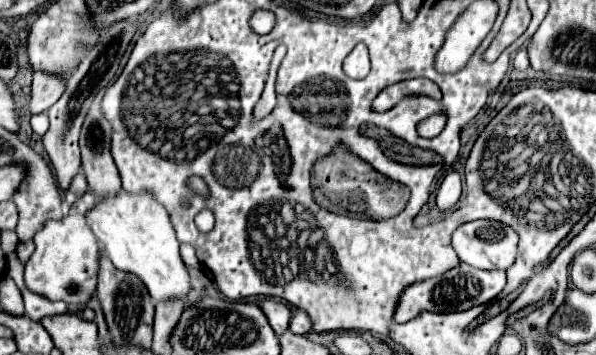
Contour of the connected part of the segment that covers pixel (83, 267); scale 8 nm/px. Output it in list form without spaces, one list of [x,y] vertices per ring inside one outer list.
[[[86,193],[76,201],[76,205],[68,211],[60,221],[48,221],[44,229],[40,229],[34,237],[36,251],[26,263],[24,283],[26,287],[46,297],[48,301],[64,301],[68,305],[84,305],[88,297],[96,293],[96,271],[98,271],[98,241],[84,223],[84,213],[94,205],[94,195]]]

